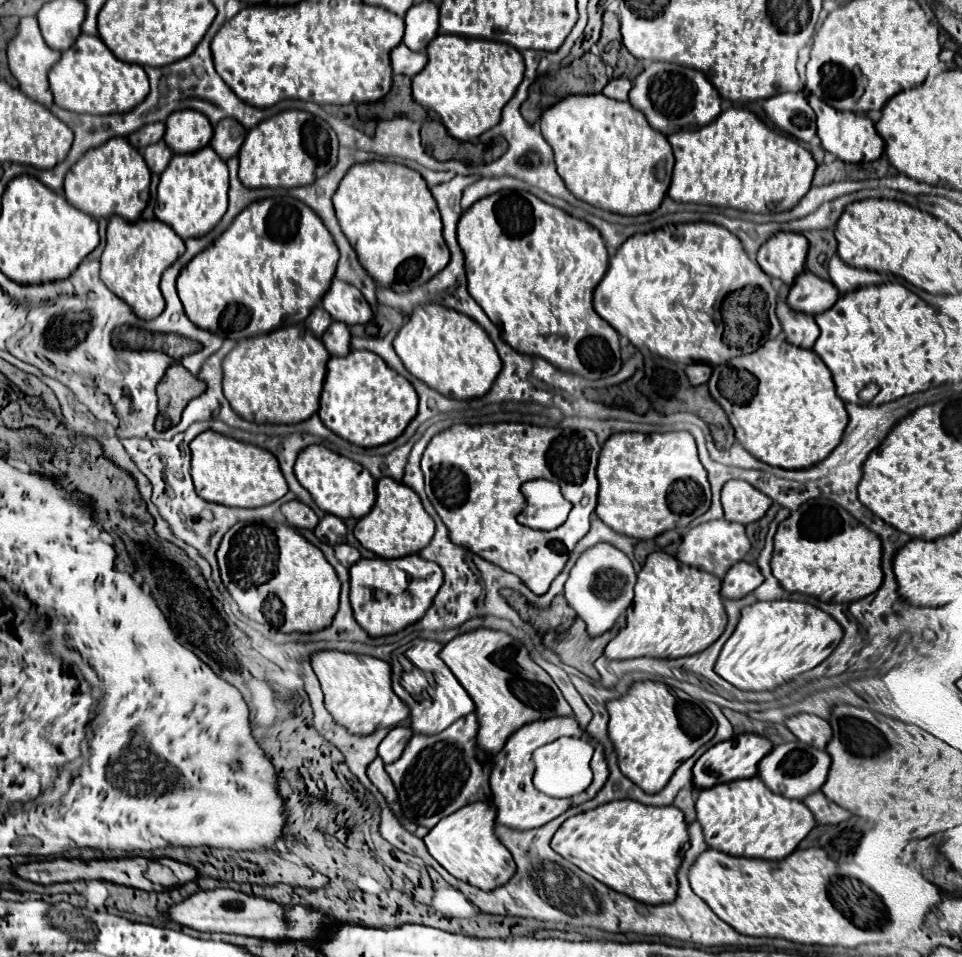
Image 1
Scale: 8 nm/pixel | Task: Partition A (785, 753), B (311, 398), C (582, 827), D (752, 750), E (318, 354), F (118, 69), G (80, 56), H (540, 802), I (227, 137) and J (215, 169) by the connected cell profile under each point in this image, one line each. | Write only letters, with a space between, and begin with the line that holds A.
A
B E
C
D
F G
H
I
J

